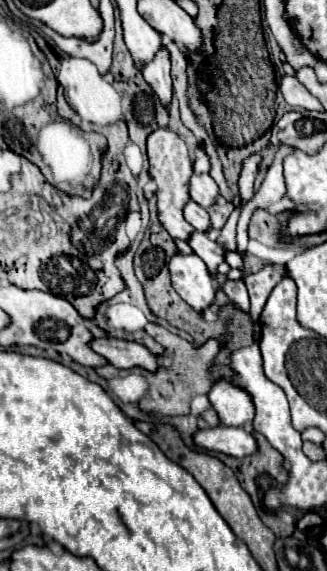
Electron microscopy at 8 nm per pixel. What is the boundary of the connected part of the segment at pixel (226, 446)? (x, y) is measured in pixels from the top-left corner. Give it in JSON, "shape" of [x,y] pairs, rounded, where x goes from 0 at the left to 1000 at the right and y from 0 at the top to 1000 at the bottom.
{"shape":[[[606,732],[606,750],[612,755],[599,755],[587,769],[606,783],[630,790],[685,793],[703,800],[752,800],[783,790],[783,769],[740,748],[691,748],[691,744],[639,748],[627,736]]]}

